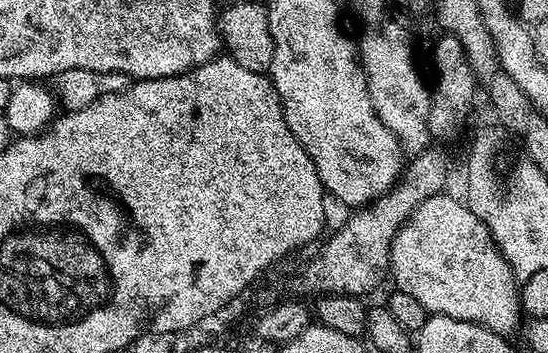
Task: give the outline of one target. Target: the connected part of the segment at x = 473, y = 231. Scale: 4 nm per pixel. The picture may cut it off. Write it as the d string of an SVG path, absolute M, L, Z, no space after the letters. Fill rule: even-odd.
M442 192L423 200L395 236L389 253L389 270L391 278L393 274L397 281L396 289L415 296L429 314L446 314L464 322L477 322L496 334L512 335L512 330L523 319L518 279L509 267L509 261L497 249L485 223L471 213L464 201L456 202L447 195Z

